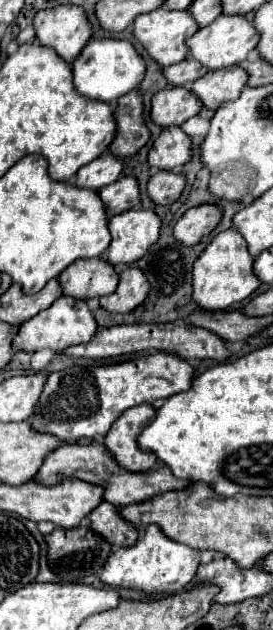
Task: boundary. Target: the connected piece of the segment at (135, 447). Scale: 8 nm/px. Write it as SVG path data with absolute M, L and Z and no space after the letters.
M149 403L135 405L127 409L111 427L111 431L105 437L107 449L113 453L113 457L119 461L119 465L127 471L147 471L153 465L159 463L155 455L149 451L143 451L137 443L139 431L151 423L155 417L155 407Z

